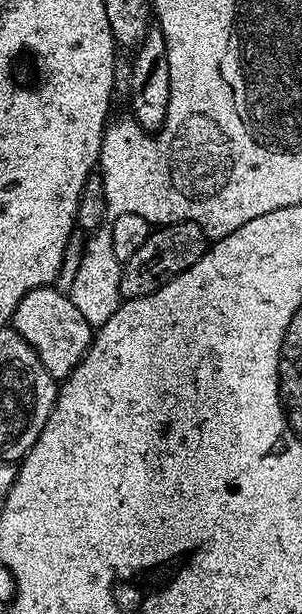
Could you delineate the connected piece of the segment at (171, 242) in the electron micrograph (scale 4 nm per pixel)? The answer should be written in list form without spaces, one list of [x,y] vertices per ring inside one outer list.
[[[167,223],[151,230],[148,241],[144,241],[140,250],[132,253],[132,257],[128,257],[128,261],[122,264],[120,293],[123,300],[150,295],[180,273],[192,269],[192,265],[196,265],[196,261],[200,261],[200,257],[206,252],[207,246],[207,232],[195,223]]]

